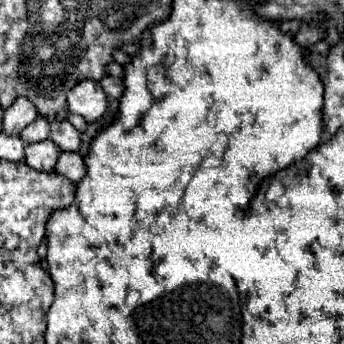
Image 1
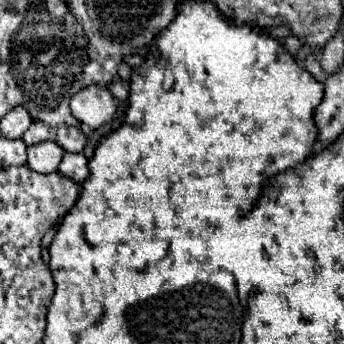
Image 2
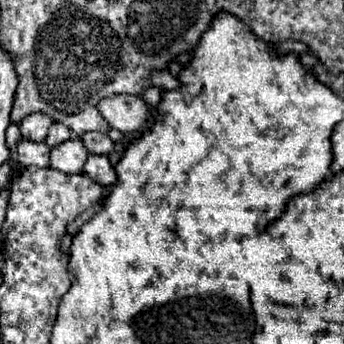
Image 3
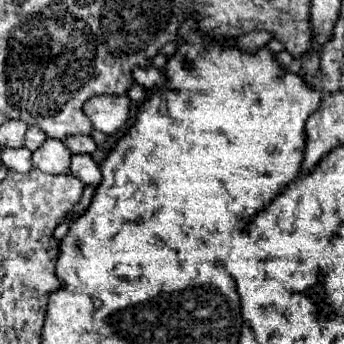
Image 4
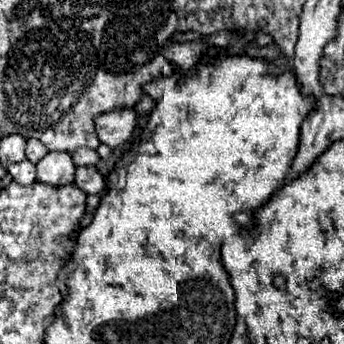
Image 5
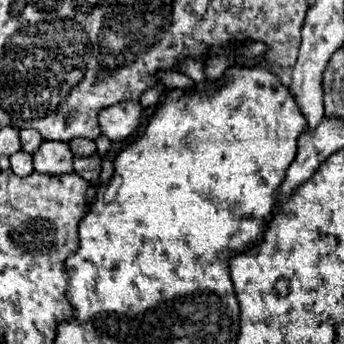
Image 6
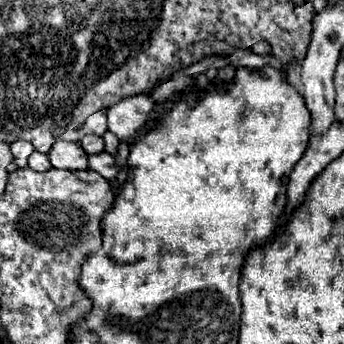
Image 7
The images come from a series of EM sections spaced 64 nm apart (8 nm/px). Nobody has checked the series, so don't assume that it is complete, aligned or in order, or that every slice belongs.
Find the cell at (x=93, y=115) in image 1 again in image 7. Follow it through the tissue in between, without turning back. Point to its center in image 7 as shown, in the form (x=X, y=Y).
(x=128, y=117)

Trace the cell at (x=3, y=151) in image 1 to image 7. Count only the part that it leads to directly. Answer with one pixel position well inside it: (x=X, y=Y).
(x=40, y=162)

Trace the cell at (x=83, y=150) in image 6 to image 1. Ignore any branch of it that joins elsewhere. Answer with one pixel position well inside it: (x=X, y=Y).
(x=67, y=138)

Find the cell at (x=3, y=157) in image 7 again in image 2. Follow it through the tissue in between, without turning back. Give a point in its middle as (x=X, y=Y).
(x=13, y=127)

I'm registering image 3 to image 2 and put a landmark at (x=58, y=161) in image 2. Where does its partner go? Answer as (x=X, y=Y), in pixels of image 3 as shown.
(x=79, y=161)

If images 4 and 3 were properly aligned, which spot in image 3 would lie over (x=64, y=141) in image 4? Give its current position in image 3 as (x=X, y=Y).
(x=86, y=142)

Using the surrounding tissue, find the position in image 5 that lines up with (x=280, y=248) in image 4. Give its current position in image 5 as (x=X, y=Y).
(x=276, y=240)

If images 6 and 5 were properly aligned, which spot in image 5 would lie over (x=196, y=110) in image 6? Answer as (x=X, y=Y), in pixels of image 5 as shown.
(x=193, y=102)

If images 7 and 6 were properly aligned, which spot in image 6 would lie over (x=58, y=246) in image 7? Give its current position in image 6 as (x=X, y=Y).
(x=44, y=257)

